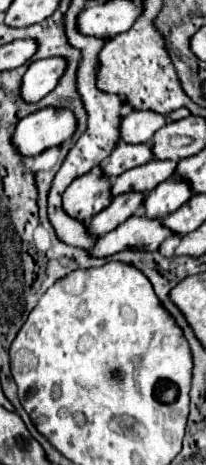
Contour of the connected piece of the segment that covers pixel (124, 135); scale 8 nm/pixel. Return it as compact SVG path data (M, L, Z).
M132 111L126 115L120 123L120 141L136 145L136 143L148 143L152 135L166 125L164 115L154 111Z

